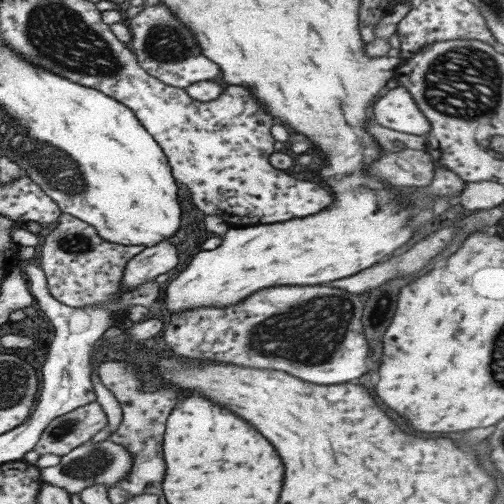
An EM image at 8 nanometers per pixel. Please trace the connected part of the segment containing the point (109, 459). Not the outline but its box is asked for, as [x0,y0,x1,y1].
[41,435,135,495]

